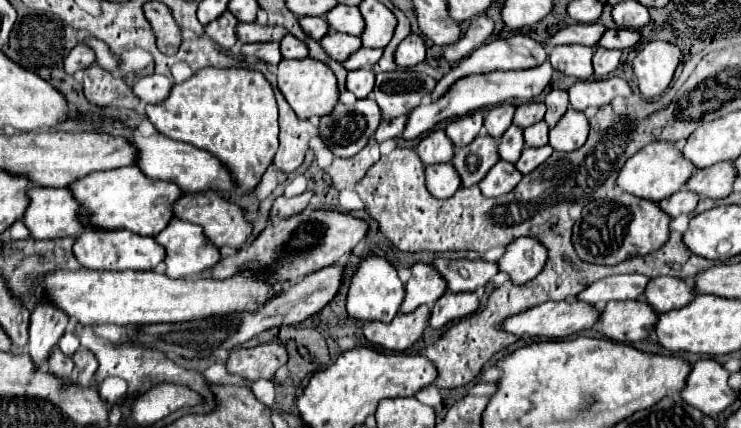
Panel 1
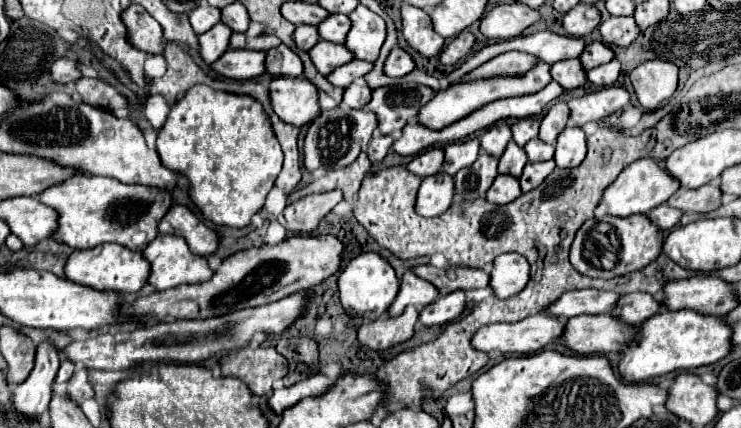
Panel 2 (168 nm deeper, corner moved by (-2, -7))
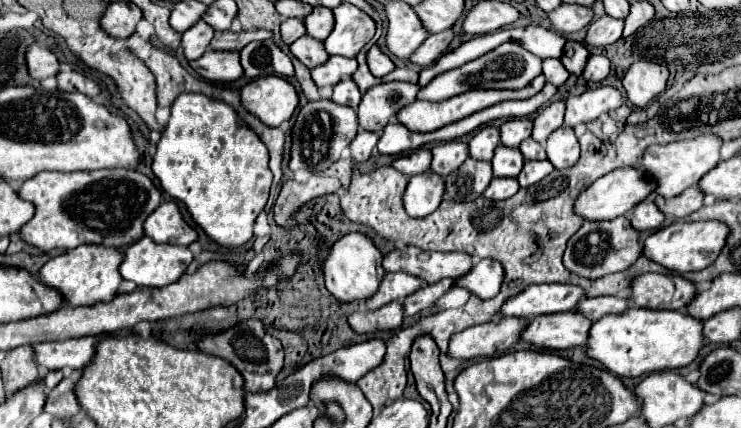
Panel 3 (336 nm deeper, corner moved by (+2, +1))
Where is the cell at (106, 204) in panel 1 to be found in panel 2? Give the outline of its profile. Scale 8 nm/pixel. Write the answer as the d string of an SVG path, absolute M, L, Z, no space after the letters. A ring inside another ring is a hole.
M74 176L40 194L40 202L52 206L60 216L54 238L72 248L94 248L106 242L116 242L130 250L146 248L158 236L158 224L172 204L170 194L164 194L164 204L156 204L152 198L150 188L122 184L108 176Z

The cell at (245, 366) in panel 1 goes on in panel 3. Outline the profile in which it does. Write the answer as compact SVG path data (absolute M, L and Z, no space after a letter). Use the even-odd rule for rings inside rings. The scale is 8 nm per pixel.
M248 318L242 324L228 328L218 334L204 334L196 342L196 346L206 354L216 354L224 360L228 360L244 378L244 390L246 392L268 392L274 388L274 380L284 364L284 348L280 340L276 340L272 334L264 330L262 320Z

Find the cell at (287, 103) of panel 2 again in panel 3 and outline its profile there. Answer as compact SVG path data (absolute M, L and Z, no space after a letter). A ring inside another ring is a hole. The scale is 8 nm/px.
M266 76L240 88L242 106L266 126L280 126L290 120L298 106L298 94L290 82L280 76Z

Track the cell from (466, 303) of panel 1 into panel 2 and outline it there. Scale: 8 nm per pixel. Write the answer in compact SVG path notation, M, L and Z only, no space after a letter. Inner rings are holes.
M458 290L426 306L420 312L420 322L424 326L442 326L456 320L464 312L464 308L466 308L466 296L462 290Z

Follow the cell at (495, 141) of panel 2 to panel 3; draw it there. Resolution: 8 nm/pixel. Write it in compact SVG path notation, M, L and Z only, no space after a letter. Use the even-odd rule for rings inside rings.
M484 126L474 134L474 138L468 142L468 154L474 160L492 160L494 148L500 144L500 132L496 126Z

